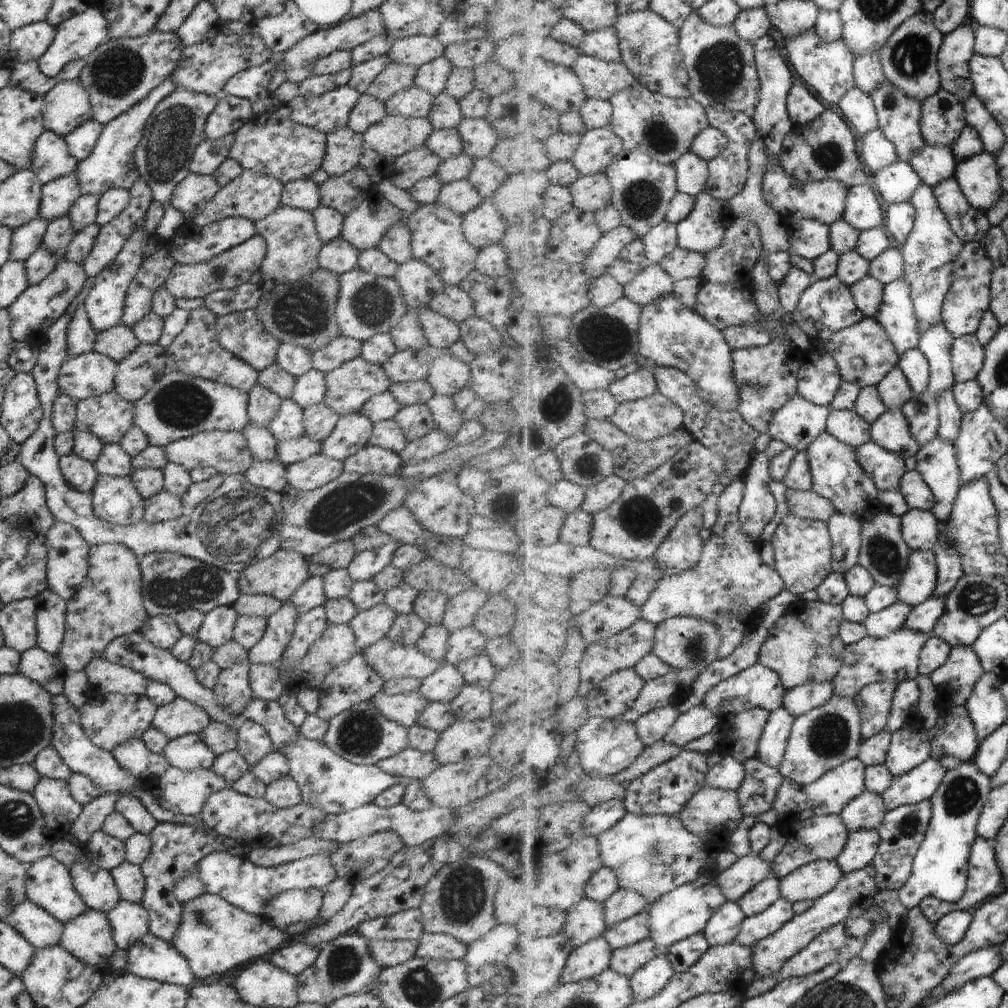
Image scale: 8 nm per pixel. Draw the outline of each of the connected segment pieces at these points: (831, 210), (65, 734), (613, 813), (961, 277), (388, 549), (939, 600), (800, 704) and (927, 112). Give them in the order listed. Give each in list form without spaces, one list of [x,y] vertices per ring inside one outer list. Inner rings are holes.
[[[770,152],[768,160],[768,172],[764,178],[764,196],[766,200],[785,218],[786,222],[799,221],[800,219],[816,219],[832,226],[845,218],[848,208],[848,194],[850,186],[842,184],[838,180],[806,180],[801,182],[794,174],[790,174],[781,156],[772,156]]]
[[[64,694],[52,696],[52,718],[54,718],[54,726],[52,726],[52,747],[58,752],[60,758],[66,763],[66,766],[73,772],[88,776],[88,778],[99,787],[104,793],[129,793],[132,790],[144,790],[142,782],[138,778],[134,778],[128,770],[124,770],[116,762],[111,751],[105,751],[92,744],[88,740],[82,726],[80,726],[80,714],[78,709],[70,704],[70,701]]]
[[[625,800],[604,802],[586,816],[586,832],[588,835],[600,836],[603,832],[616,826],[628,812]]]
[[[983,242],[966,243],[960,262],[955,266],[954,286],[950,290],[947,303],[944,305],[944,321],[955,338],[977,334],[982,326],[982,320],[989,310],[992,310],[992,281],[996,264],[990,258],[988,244]]]
[[[391,538],[386,546],[357,553],[347,568],[350,578],[353,581],[372,580],[385,566],[390,565],[392,554],[400,544]]]
[[[934,595],[928,602],[915,606],[912,614],[908,616],[904,628],[934,635],[940,618],[943,618],[946,612],[946,602],[947,598],[944,596]]]
[[[818,681],[800,685],[792,690],[787,691],[784,698],[784,708],[798,718],[808,714],[815,708],[828,704],[836,695],[834,681],[819,683]]]
[[[944,88],[923,104],[923,134],[930,147],[954,149],[968,125],[965,104]]]

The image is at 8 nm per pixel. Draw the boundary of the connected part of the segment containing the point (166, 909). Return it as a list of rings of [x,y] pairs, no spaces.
[[[157,822],[152,832],[148,834],[151,840],[152,850],[148,858],[139,866],[144,876],[146,888],[141,905],[148,912],[149,931],[164,940],[172,943],[176,930],[182,922],[182,903],[174,896],[174,887],[178,880],[190,876],[199,862],[213,852],[228,852],[230,856],[246,857],[251,851],[248,846],[236,846],[236,841],[228,836],[220,836],[218,832],[202,824],[200,830],[186,826],[186,824],[172,824],[172,822]]]

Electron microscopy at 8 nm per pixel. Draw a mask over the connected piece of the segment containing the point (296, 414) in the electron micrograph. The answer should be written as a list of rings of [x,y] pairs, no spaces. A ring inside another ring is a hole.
[[[282,399],[280,408],[276,410],[268,424],[269,431],[277,442],[294,440],[304,436],[303,410],[290,399]]]

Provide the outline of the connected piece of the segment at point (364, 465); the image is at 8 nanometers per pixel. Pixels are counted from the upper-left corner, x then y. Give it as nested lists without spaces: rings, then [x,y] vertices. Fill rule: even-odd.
[[[370,444],[342,461],[343,472],[360,475],[377,473],[390,476],[403,465],[397,452]]]

